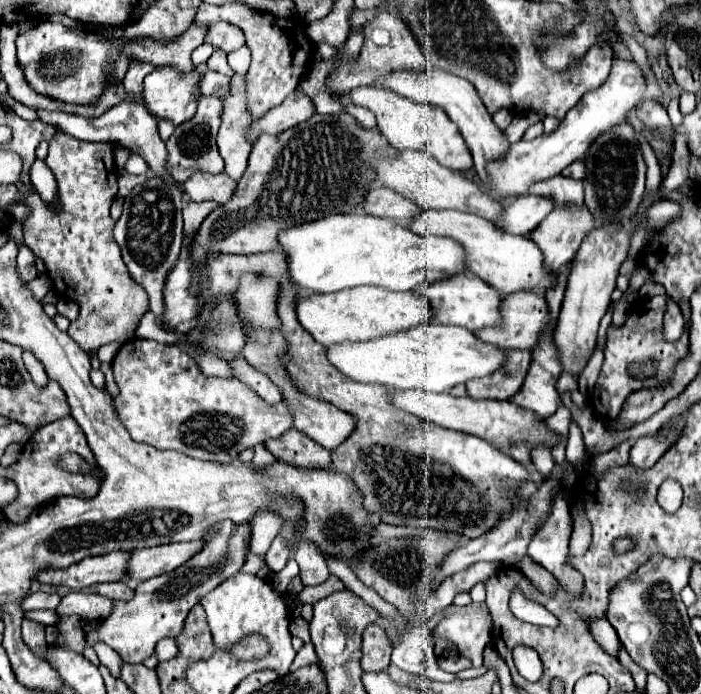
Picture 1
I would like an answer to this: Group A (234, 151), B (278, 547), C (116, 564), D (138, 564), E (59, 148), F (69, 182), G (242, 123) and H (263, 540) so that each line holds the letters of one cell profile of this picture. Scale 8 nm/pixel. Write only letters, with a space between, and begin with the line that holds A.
A G
B
C
D
E F
H

